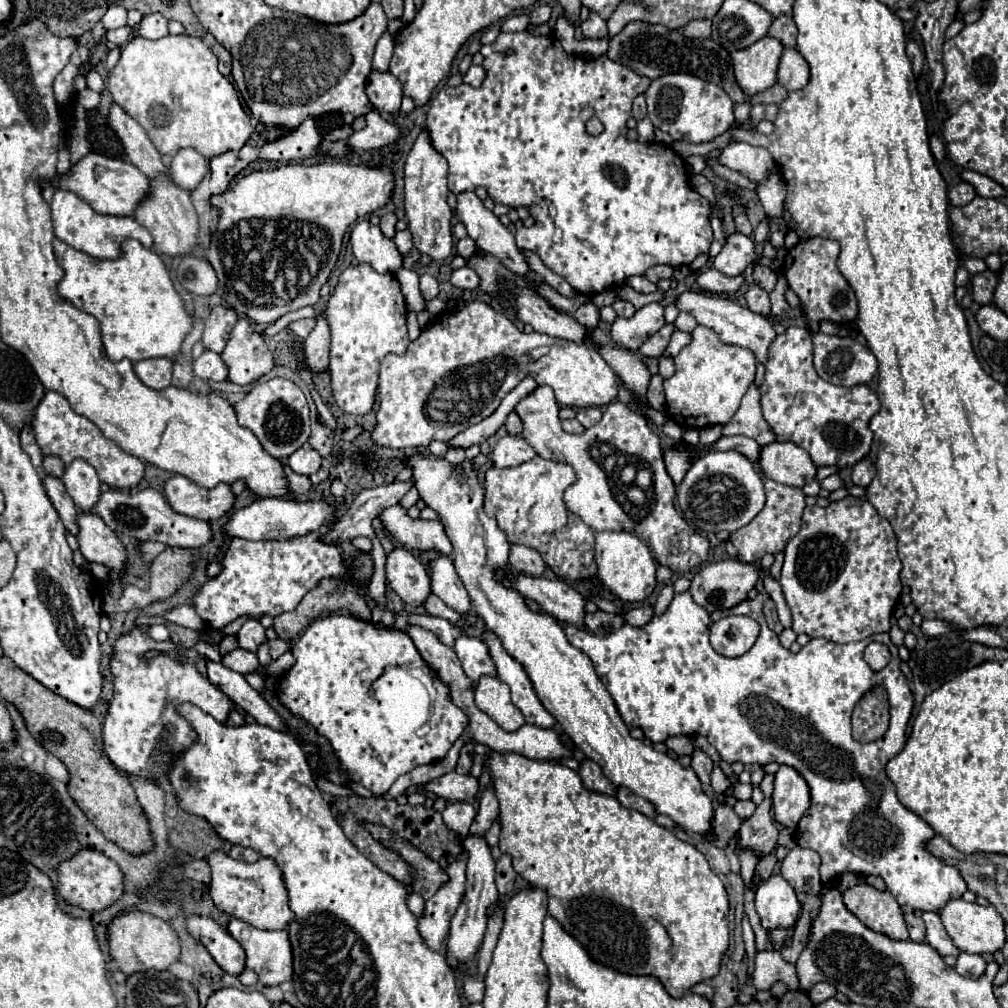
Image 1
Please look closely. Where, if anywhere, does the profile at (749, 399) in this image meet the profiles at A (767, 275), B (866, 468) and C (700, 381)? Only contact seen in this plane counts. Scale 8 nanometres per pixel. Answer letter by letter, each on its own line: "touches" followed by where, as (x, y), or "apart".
A: apart
B: apart
C: touches (739, 404)

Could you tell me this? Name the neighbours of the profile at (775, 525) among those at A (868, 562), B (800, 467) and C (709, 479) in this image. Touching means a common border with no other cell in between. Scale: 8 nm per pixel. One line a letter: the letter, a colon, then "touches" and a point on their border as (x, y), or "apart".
A: touches (797, 531)
B: touches (783, 483)
C: touches (758, 512)

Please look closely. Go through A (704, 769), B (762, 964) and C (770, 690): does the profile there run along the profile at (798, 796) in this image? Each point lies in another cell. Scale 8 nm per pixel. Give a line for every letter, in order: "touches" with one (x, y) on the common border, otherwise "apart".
A: apart
B: apart
C: touches (807, 786)

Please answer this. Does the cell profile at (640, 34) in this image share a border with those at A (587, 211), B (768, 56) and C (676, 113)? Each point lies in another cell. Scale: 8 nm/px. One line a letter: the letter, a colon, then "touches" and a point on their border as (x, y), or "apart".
A: touches (627, 67)
B: touches (735, 79)
C: touches (700, 79)

